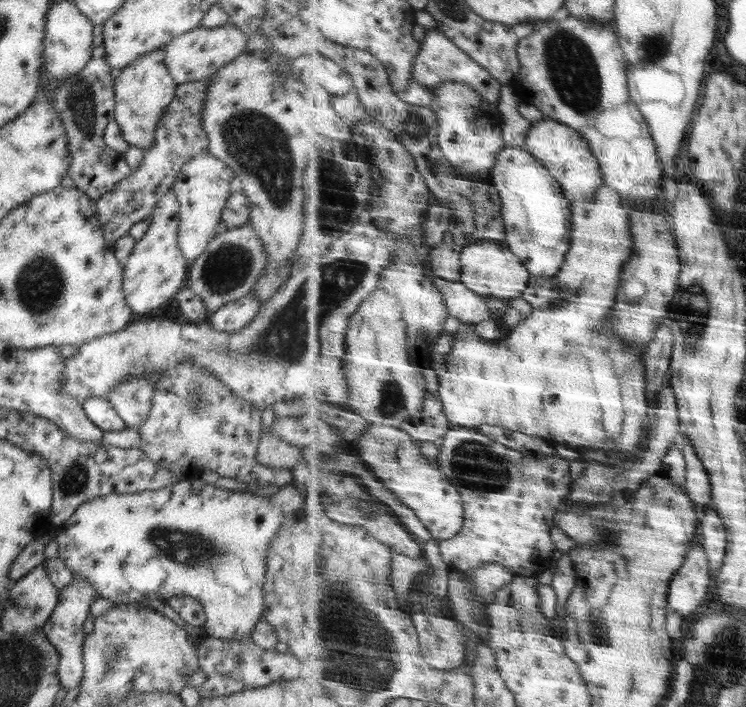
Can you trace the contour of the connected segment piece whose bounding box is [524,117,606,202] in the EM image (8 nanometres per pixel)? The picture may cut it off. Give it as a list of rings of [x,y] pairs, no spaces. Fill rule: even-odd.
[[[548,117],[540,123],[532,124],[524,147],[533,152],[557,177],[567,199],[573,202],[594,201],[599,191],[606,189],[601,161],[593,153],[590,141],[572,126]]]

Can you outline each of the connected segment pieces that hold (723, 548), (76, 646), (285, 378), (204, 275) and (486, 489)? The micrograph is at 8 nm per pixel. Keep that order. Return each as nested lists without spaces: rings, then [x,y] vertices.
[[[714,506],[708,508],[704,520],[700,522],[700,534],[702,532],[704,532],[704,544],[706,544],[705,547],[708,550],[712,570],[721,569],[722,566],[725,566],[724,558],[728,556],[726,552],[729,550],[729,538],[724,520],[716,512]]]
[[[74,572],[72,582],[60,590],[58,603],[50,618],[41,628],[50,644],[57,648],[59,654],[57,676],[64,690],[76,688],[81,683],[83,677],[83,640],[85,637],[83,624],[90,617],[90,608],[98,598],[100,597],[98,597],[92,583],[81,574]]]
[[[358,222],[350,232],[347,232],[343,237],[340,237],[331,246],[330,252],[327,255],[324,255],[320,262],[318,262],[318,260],[312,260],[310,263],[292,268],[289,278],[278,287],[278,290],[271,296],[268,303],[261,303],[255,319],[252,319],[241,331],[218,332],[208,323],[208,321],[204,320],[191,322],[185,320],[182,324],[176,324],[176,322],[170,322],[170,320],[146,320],[145,318],[141,318],[139,321],[134,321],[133,323],[131,322],[129,325],[126,325],[121,331],[98,336],[98,338],[81,344],[78,347],[77,354],[65,358],[65,361],[63,362],[64,368],[63,377],[61,378],[61,390],[63,390],[63,394],[75,398],[82,404],[91,396],[106,397],[115,386],[118,386],[123,380],[131,378],[131,376],[147,374],[153,382],[157,383],[162,374],[164,374],[171,366],[174,366],[183,360],[193,360],[193,364],[197,364],[197,366],[201,366],[201,368],[207,368],[211,374],[226,385],[226,388],[229,388],[234,394],[242,397],[258,409],[263,410],[268,408],[271,404],[286,398],[312,400],[318,400],[318,398],[320,398],[320,400],[328,403],[342,405],[342,402],[344,402],[347,406],[350,404],[350,384],[348,384],[349,371],[344,366],[344,356],[346,356],[346,346],[348,346],[348,344],[346,344],[346,334],[349,334],[348,330],[352,328],[352,316],[357,314],[359,311],[358,308],[363,306],[366,298],[376,290],[378,280],[380,280],[380,272],[384,272],[384,268],[392,262],[392,258],[395,258],[394,261],[396,262],[396,258],[400,258],[400,256],[406,252],[406,248],[408,248],[408,246],[413,247],[413,244],[414,242],[412,242],[412,244],[406,244],[406,238],[404,238],[404,242],[400,242],[400,240],[398,240],[391,232],[386,232],[384,228],[378,228],[378,225],[373,222],[364,224]]]
[[[249,223],[222,228],[210,240],[206,250],[190,263],[186,284],[202,299],[207,312],[211,314],[252,292],[257,278],[268,266],[268,257],[262,241]]]
[[[453,426],[442,446],[440,464],[442,470],[452,478],[454,486],[461,492],[465,505],[465,525],[460,535],[452,540],[442,541],[440,549],[443,560],[450,566],[464,571],[480,568],[486,563],[500,563],[507,566],[516,576],[540,577],[551,568],[556,560],[556,544],[552,542],[552,528],[557,524],[556,516],[562,508],[562,502],[572,492],[572,462],[556,456],[548,460],[532,460],[522,452],[516,452],[497,440],[492,440],[479,432],[477,428]]]

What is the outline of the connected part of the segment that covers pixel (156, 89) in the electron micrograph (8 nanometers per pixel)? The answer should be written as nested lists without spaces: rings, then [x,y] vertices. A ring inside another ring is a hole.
[[[166,46],[138,57],[116,74],[113,83],[114,121],[120,127],[124,140],[136,148],[150,148],[154,144],[156,126],[175,97],[178,86],[166,68]]]

